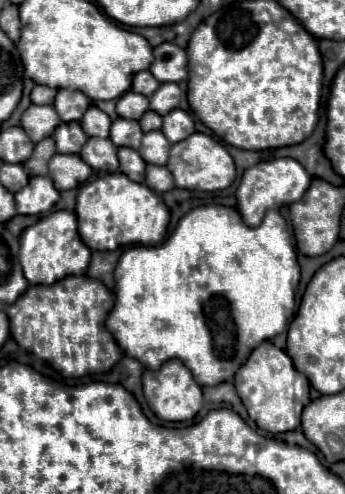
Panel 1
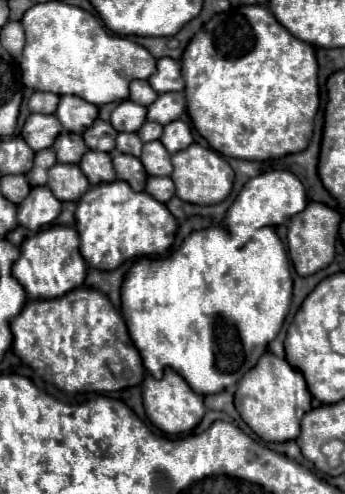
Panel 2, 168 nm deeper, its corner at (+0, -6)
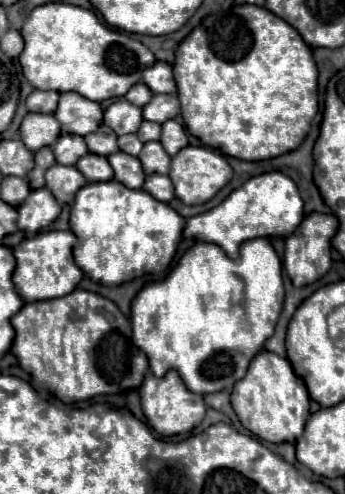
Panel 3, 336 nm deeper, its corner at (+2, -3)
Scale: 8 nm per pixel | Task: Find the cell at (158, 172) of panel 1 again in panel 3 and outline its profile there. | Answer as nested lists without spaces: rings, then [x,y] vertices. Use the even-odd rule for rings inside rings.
[[[148,175],[142,189],[148,191],[154,199],[160,199],[164,203],[168,203],[174,197],[172,181],[166,175]]]

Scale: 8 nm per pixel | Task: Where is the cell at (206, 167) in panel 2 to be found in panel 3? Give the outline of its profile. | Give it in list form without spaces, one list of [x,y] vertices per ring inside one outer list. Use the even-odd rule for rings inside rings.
[[[188,145],[178,155],[172,157],[170,179],[174,183],[178,199],[182,199],[186,205],[200,205],[200,203],[210,201],[232,179],[232,167],[228,165],[222,153],[208,149],[208,147]]]

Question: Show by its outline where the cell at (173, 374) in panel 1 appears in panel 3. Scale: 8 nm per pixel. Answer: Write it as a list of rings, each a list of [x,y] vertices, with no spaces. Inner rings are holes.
[[[168,371],[162,379],[148,373],[140,387],[140,399],[142,399],[142,411],[148,419],[148,423],[152,425],[152,429],[158,435],[164,435],[164,437],[192,431],[196,425],[200,425],[200,421],[204,419],[204,413],[206,413],[204,397],[188,391],[176,371]]]

